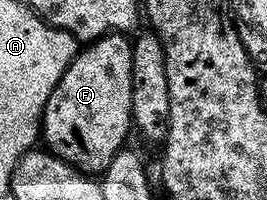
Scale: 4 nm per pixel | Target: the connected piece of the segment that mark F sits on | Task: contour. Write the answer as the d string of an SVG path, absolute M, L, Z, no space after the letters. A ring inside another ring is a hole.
M110 32L109 35L86 43L74 56L69 69L59 78L59 86L51 90L51 98L47 98L45 112L41 115L41 136L44 147L73 165L81 174L101 174L107 166L111 166L111 158L126 147L125 139L133 128L131 114L131 50L133 45L128 35Z

